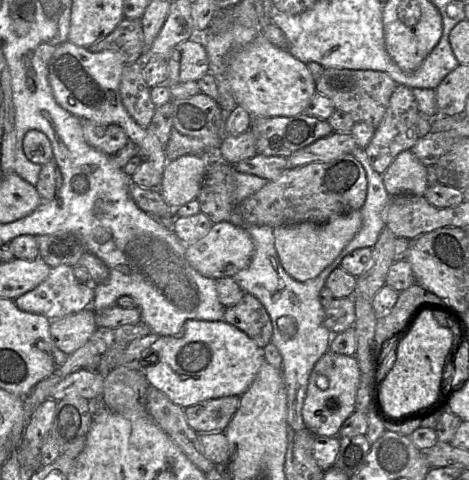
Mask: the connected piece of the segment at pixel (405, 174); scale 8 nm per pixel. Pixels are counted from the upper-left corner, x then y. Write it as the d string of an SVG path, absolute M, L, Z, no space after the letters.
M411 150L401 152L382 175L383 184L390 196L424 196L427 189L427 166Z

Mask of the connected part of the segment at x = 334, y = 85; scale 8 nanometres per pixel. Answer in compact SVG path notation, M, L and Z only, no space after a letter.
M327 68L316 81L316 90L329 98L337 110L349 114L355 123L365 122L376 129L397 85L389 75L381 71Z

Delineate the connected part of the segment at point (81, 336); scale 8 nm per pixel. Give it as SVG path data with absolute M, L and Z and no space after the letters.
M87 308L51 320L49 332L54 345L66 355L70 355L85 345L97 329L95 311Z

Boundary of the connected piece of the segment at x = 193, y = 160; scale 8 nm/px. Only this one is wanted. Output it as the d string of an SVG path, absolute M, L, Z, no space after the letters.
M185 155L168 161L159 190L173 209L197 199L208 169L205 155Z

